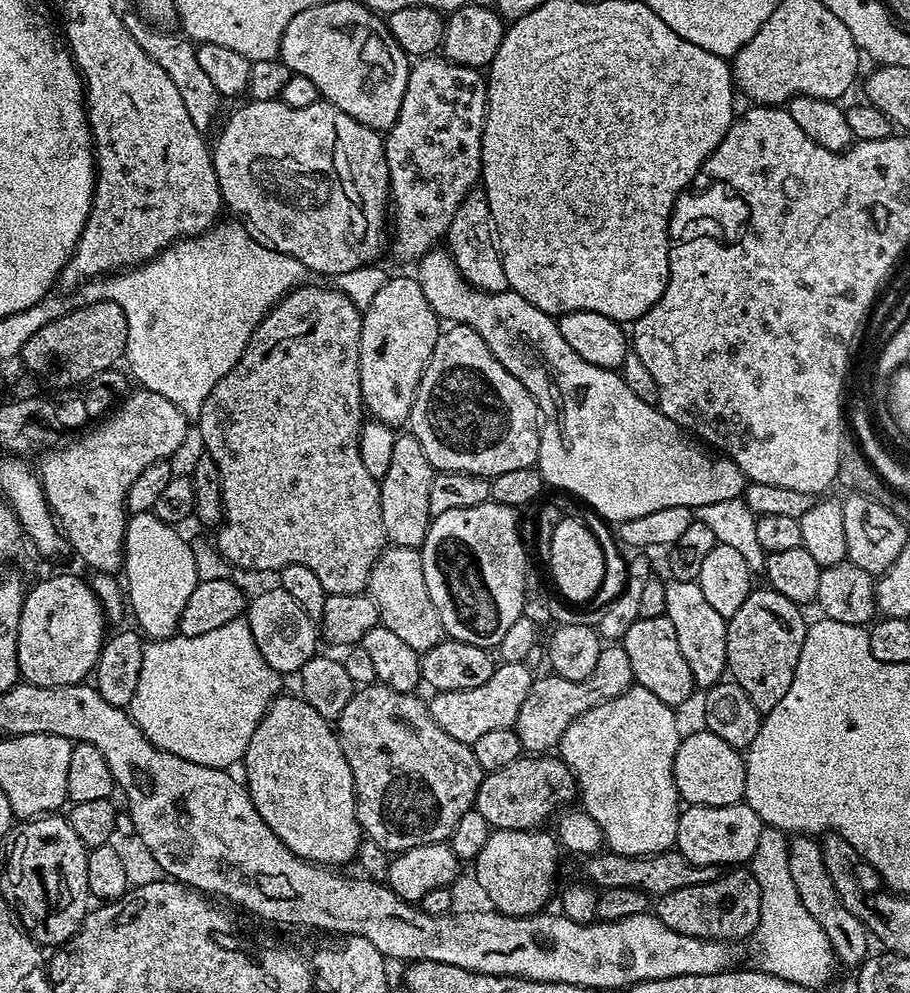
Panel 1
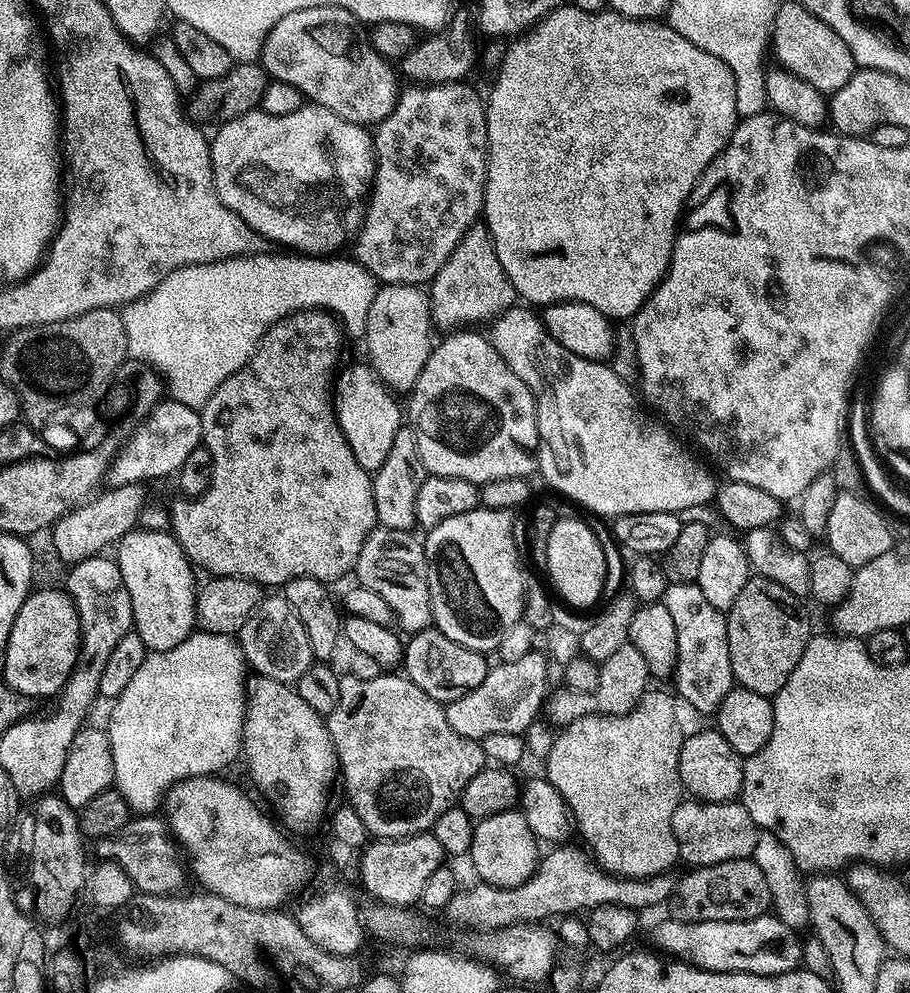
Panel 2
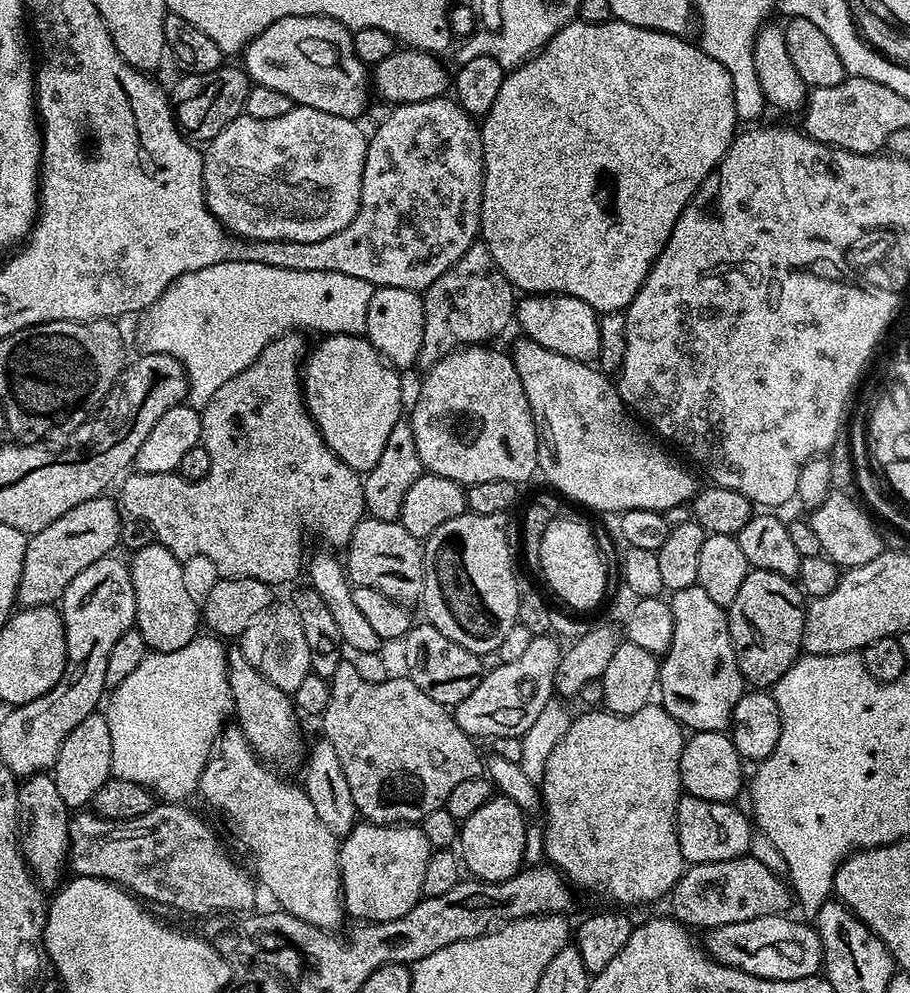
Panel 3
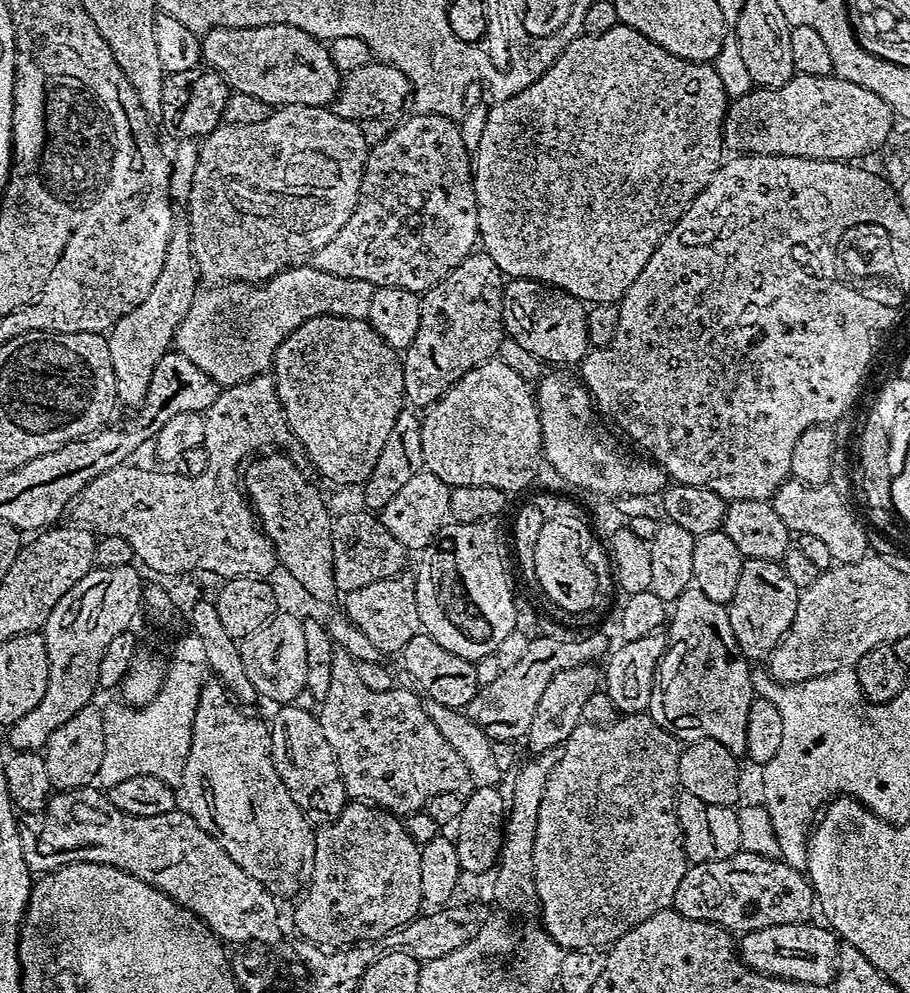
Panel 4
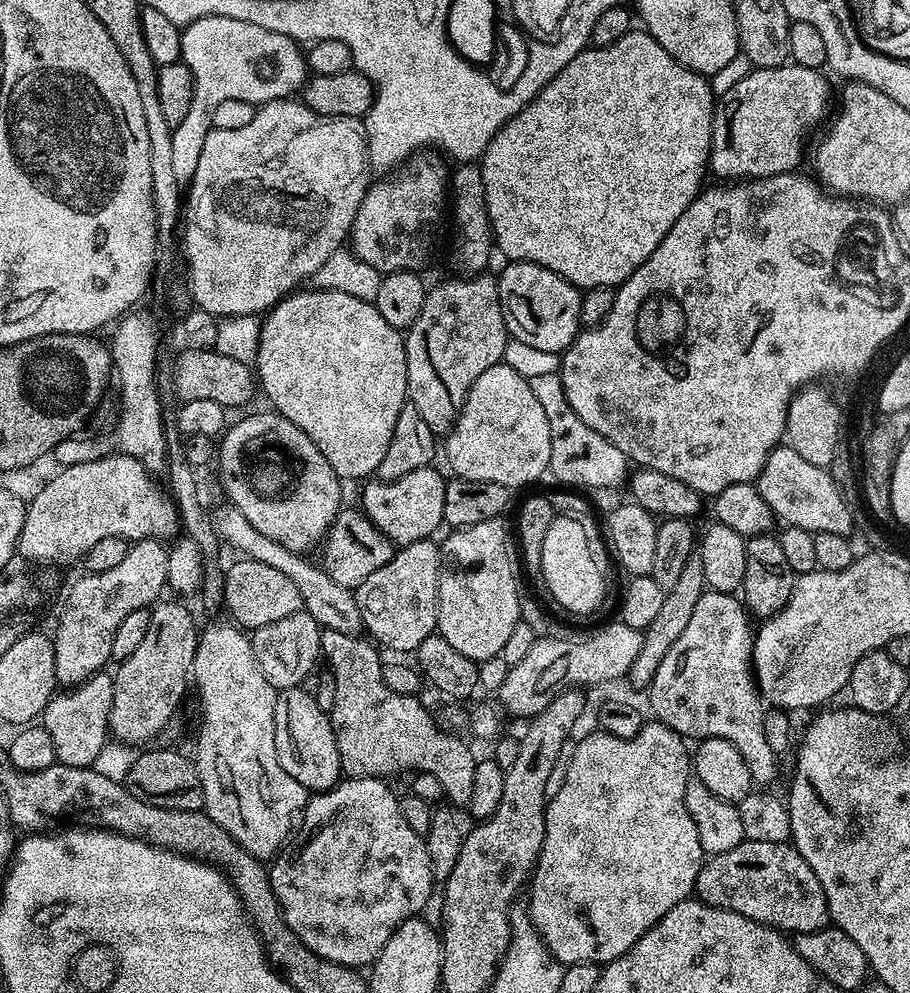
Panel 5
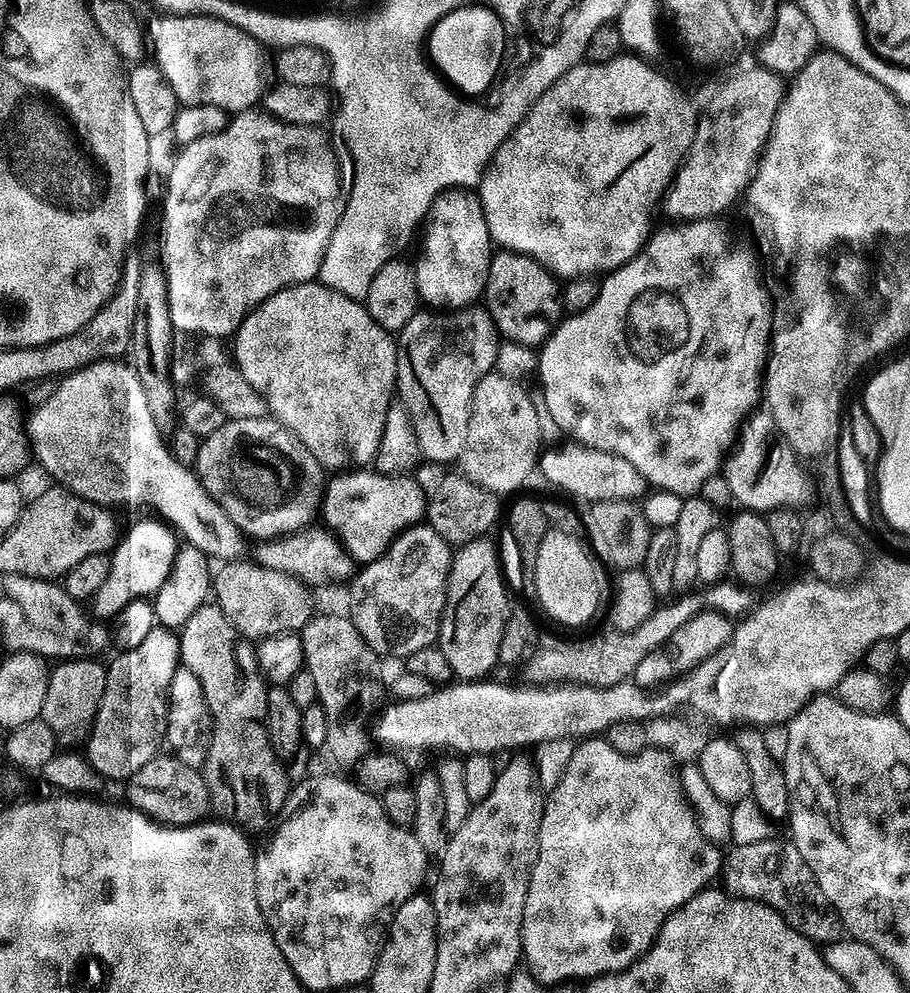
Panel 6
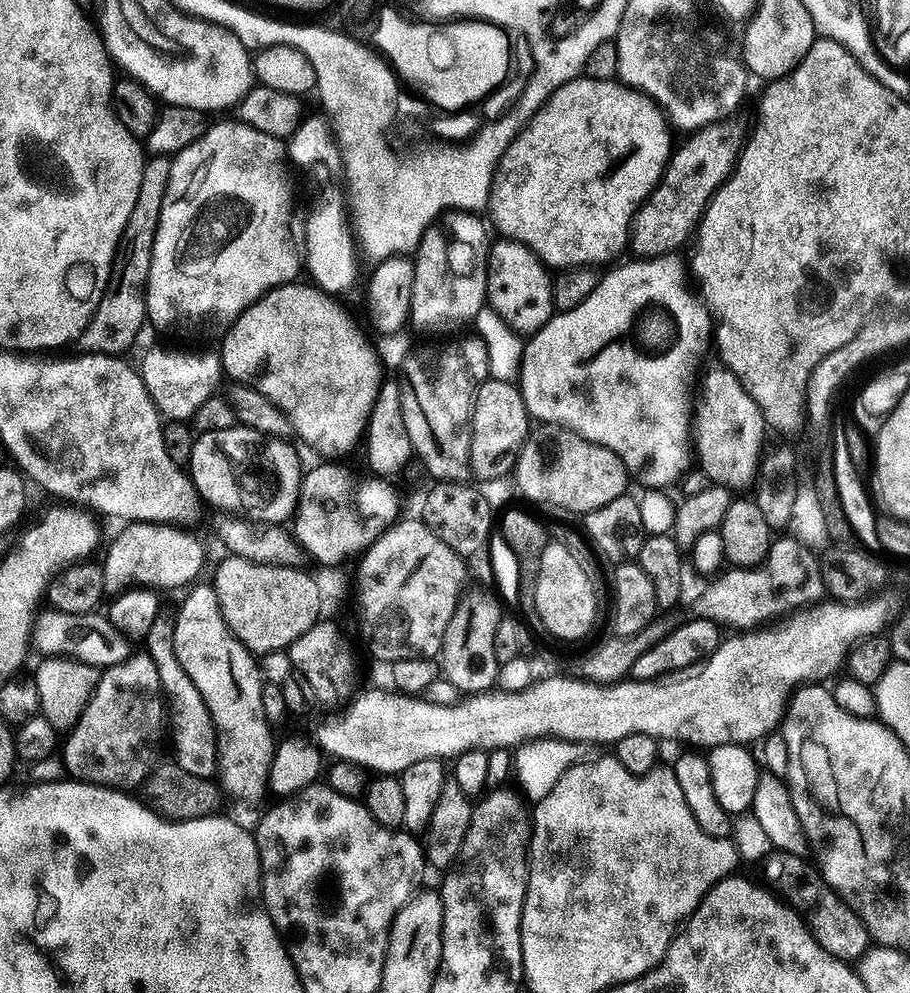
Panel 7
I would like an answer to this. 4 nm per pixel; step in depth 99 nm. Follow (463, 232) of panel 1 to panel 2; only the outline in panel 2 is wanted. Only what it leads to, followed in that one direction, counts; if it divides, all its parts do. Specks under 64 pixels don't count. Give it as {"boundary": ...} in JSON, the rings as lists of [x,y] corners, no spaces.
{"boundary":[[[483,222],[468,227],[442,270],[438,270],[438,274],[430,282],[432,318],[437,325],[476,326],[479,320],[491,322],[507,308],[513,307],[517,300],[510,278],[506,278],[506,270],[502,270],[502,262],[498,262],[492,235]]]}

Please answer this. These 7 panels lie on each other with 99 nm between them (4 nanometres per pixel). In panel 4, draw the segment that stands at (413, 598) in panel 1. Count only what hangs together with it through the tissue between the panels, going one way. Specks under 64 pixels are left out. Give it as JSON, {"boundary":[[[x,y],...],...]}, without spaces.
{"boundary":[[[359,511],[337,515],[332,526],[334,574],[337,585],[345,593],[353,592],[355,588],[362,586],[370,586],[370,582],[380,582],[391,576],[399,576],[405,571],[404,544],[388,532],[383,520],[371,511]]]}

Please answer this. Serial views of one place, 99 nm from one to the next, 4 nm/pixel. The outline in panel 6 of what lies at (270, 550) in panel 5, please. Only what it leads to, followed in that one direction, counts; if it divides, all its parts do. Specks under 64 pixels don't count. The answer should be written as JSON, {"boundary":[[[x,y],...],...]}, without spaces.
{"boundary":[[[119,359],[115,360],[99,360],[85,368],[79,368],[76,372],[69,372],[67,376],[59,381],[60,384],[52,393],[49,394],[48,400],[44,400],[40,404],[40,408],[36,408],[32,412],[32,417],[27,417],[26,431],[30,441],[30,452],[36,460],[53,476],[57,485],[63,486],[69,492],[76,492],[87,500],[93,500],[96,504],[105,506],[116,506],[119,500],[129,500],[130,503],[136,504],[139,500],[152,499],[156,503],[156,508],[161,512],[163,519],[183,538],[186,544],[197,547],[205,556],[223,562],[231,562],[236,559],[241,559],[247,552],[246,543],[247,539],[244,533],[236,523],[228,517],[226,510],[222,510],[222,506],[218,506],[218,502],[214,502],[214,498],[208,491],[206,491],[200,484],[200,479],[196,476],[193,469],[182,466],[175,458],[172,457],[171,449],[166,445],[166,440],[158,427],[154,424],[153,416],[151,416],[145,401],[145,392],[142,390],[142,385],[136,374],[135,367],[120,364]]]}

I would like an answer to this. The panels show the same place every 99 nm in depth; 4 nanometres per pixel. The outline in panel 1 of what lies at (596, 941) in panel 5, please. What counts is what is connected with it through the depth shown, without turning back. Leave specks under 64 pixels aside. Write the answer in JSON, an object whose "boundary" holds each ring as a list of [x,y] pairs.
{"boundary":[[[633,686],[618,694],[618,698],[610,698],[574,718],[560,739],[558,755],[576,776],[579,803],[584,803],[581,804],[583,811],[598,822],[605,845],[618,856],[653,856],[669,851],[676,843],[682,801],[672,767],[682,731],[672,712],[675,712],[673,705],[664,704],[662,698],[650,694],[650,690]]]}

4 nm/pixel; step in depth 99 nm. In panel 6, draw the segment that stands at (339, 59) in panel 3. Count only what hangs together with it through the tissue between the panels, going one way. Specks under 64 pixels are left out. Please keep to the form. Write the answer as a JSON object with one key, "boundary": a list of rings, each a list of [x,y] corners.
{"boundary":[[[169,15],[168,29],[156,36],[155,63],[174,90],[181,105],[222,107],[229,114],[252,110],[261,103],[264,84],[264,52],[260,43],[217,16]]]}

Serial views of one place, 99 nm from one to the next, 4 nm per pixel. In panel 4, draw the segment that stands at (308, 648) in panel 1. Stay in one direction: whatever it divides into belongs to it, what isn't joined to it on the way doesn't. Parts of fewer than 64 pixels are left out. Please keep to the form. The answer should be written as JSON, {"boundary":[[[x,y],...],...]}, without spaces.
{"boundary":[[[284,610],[277,611],[259,630],[243,639],[242,651],[248,672],[257,678],[255,686],[261,697],[290,702],[305,691],[306,634],[302,616]]]}

